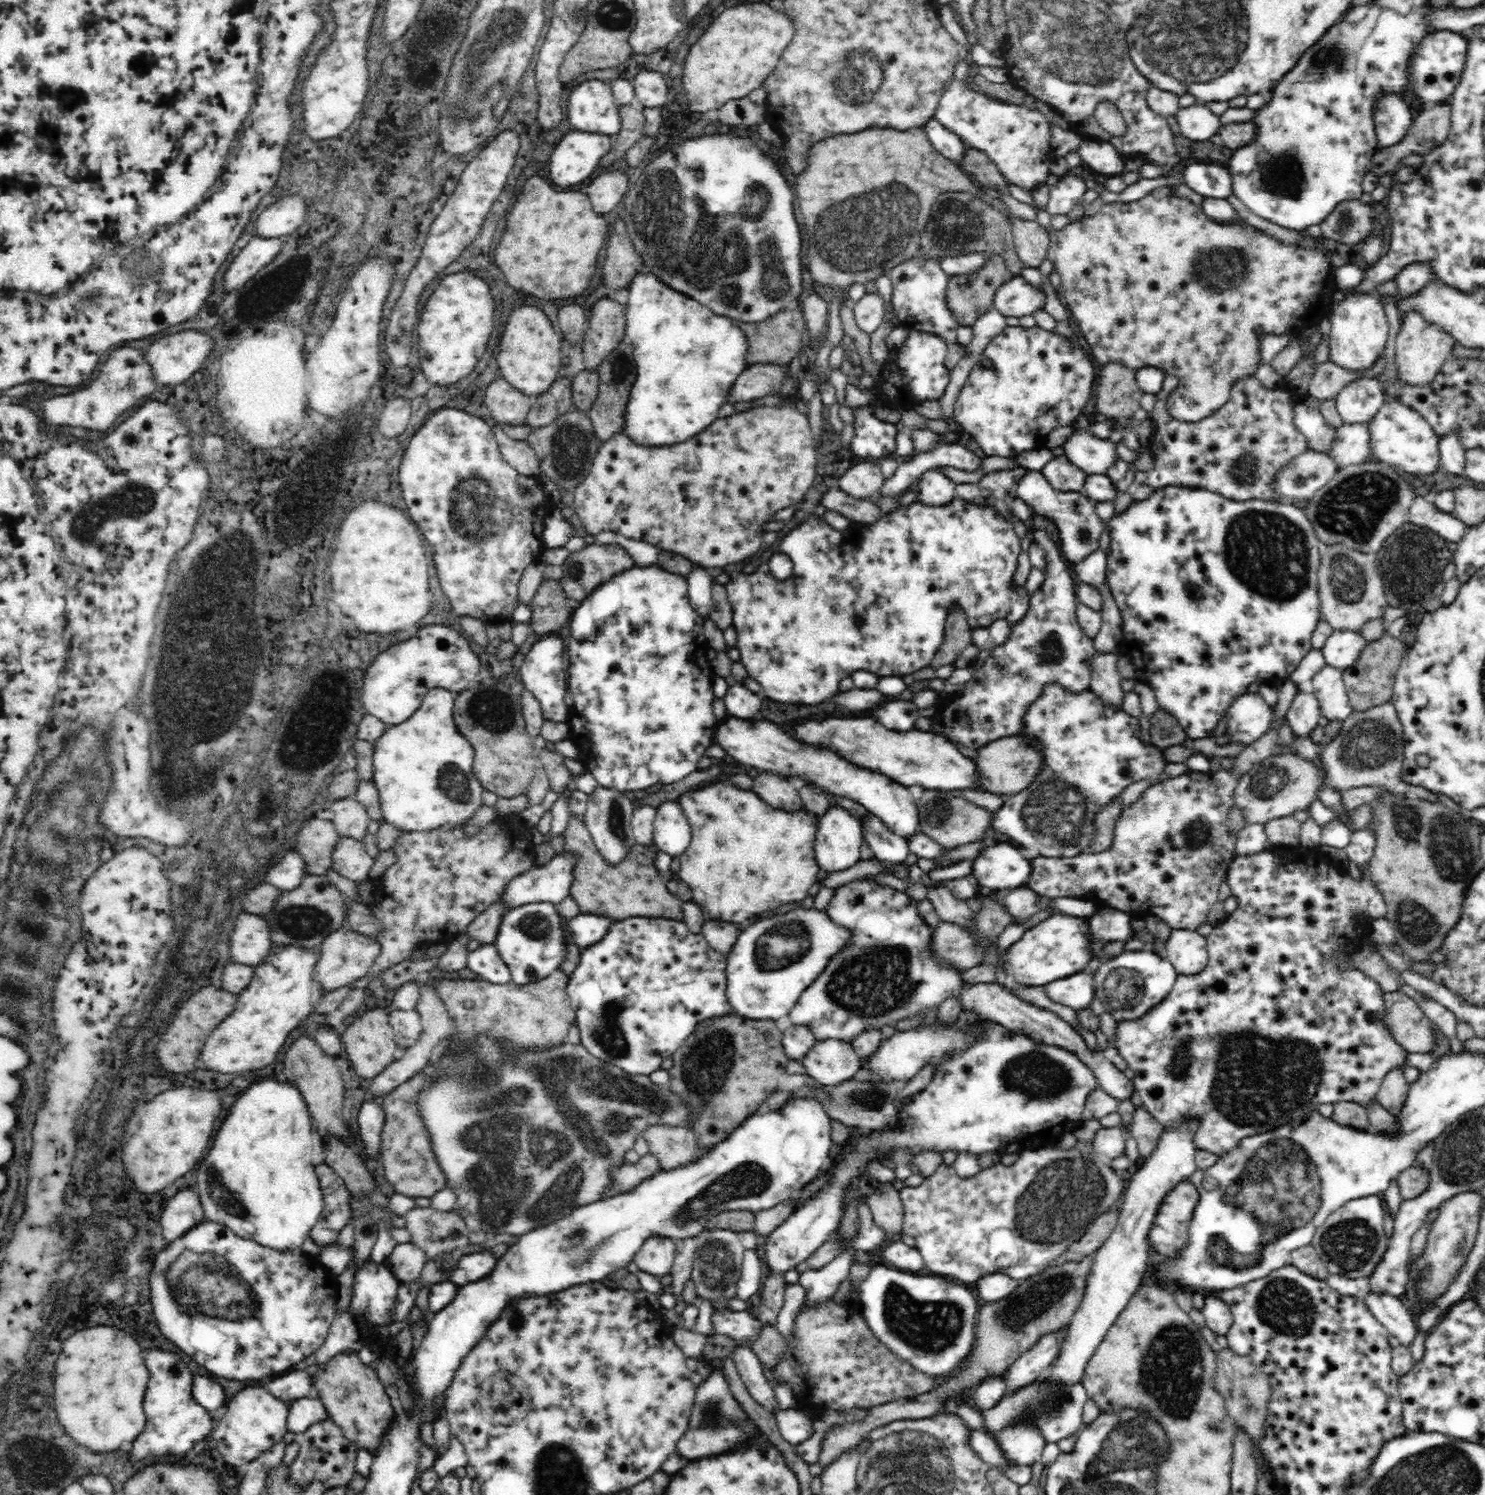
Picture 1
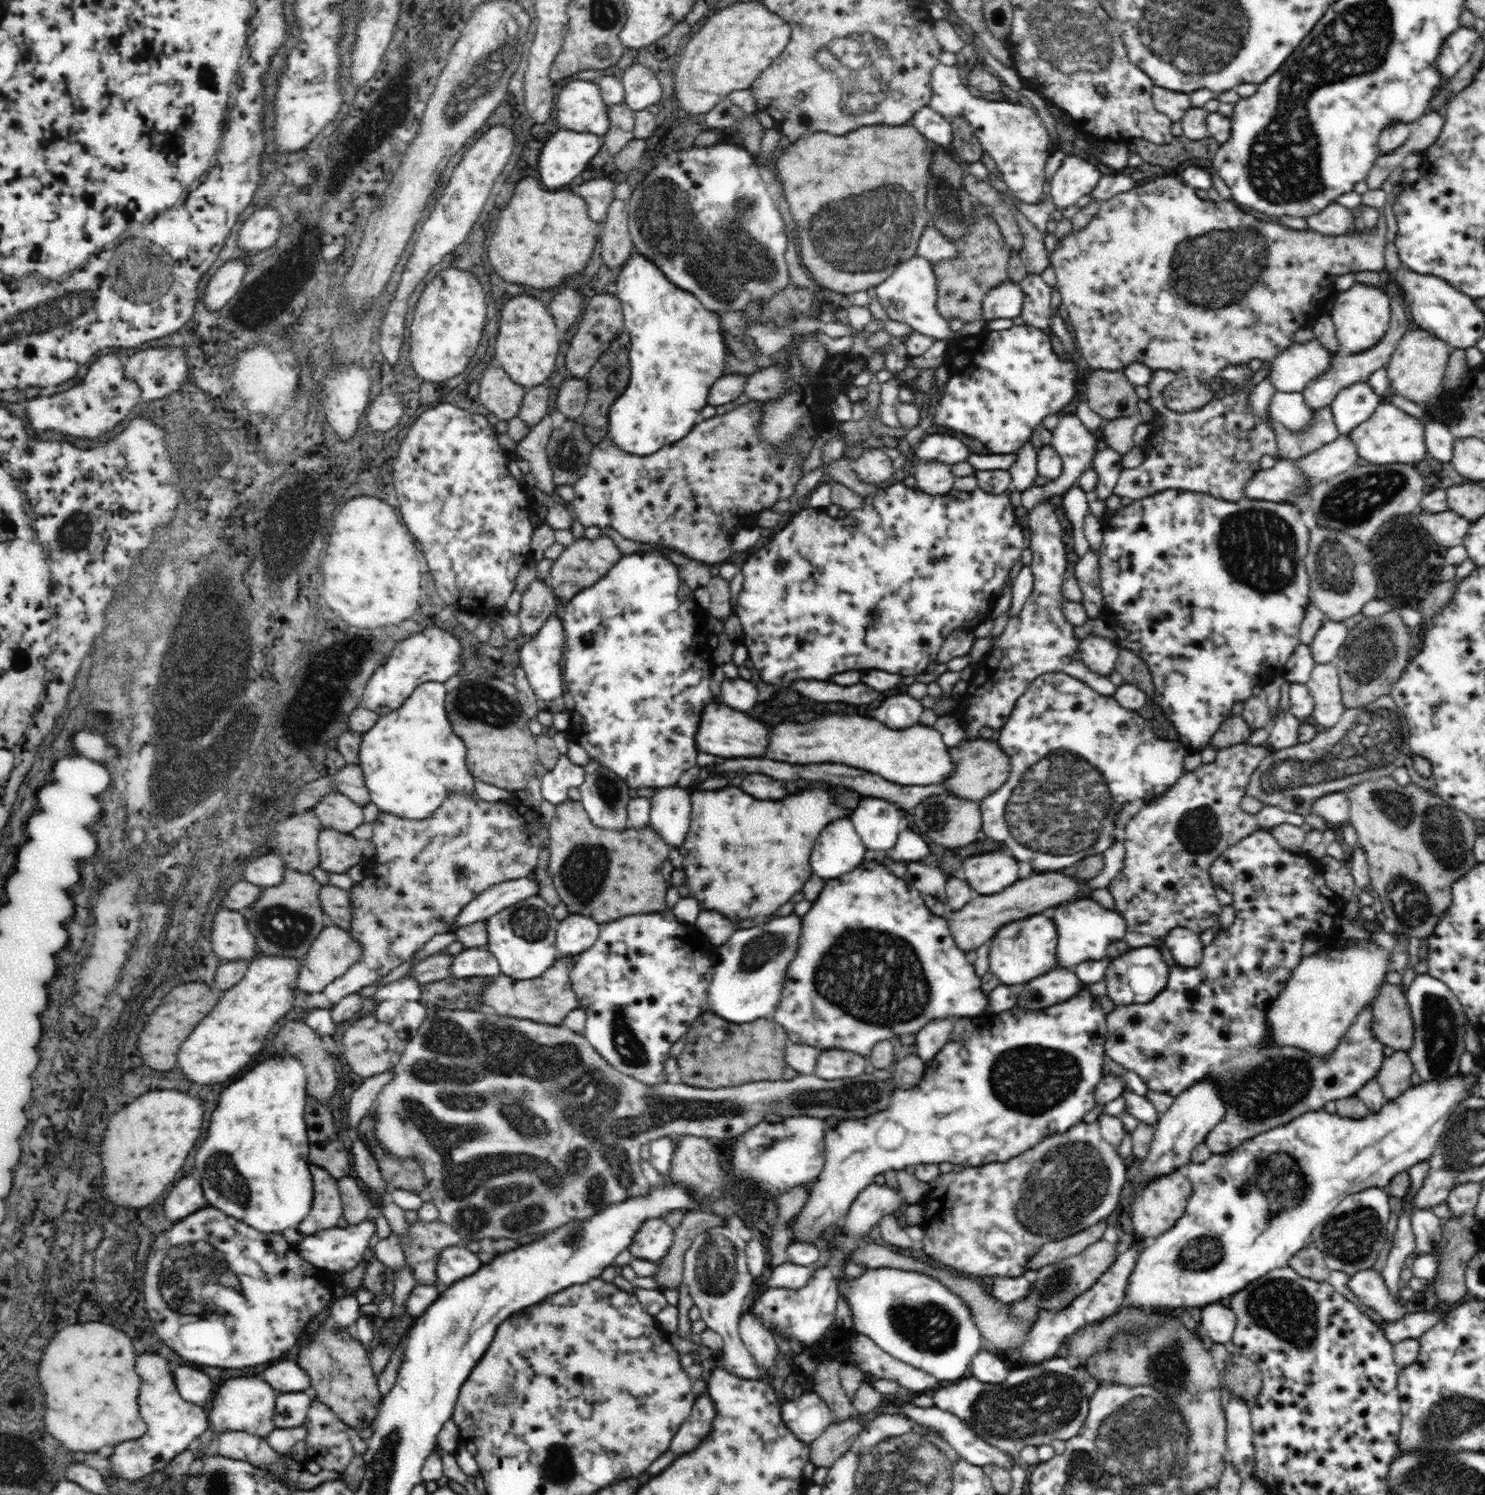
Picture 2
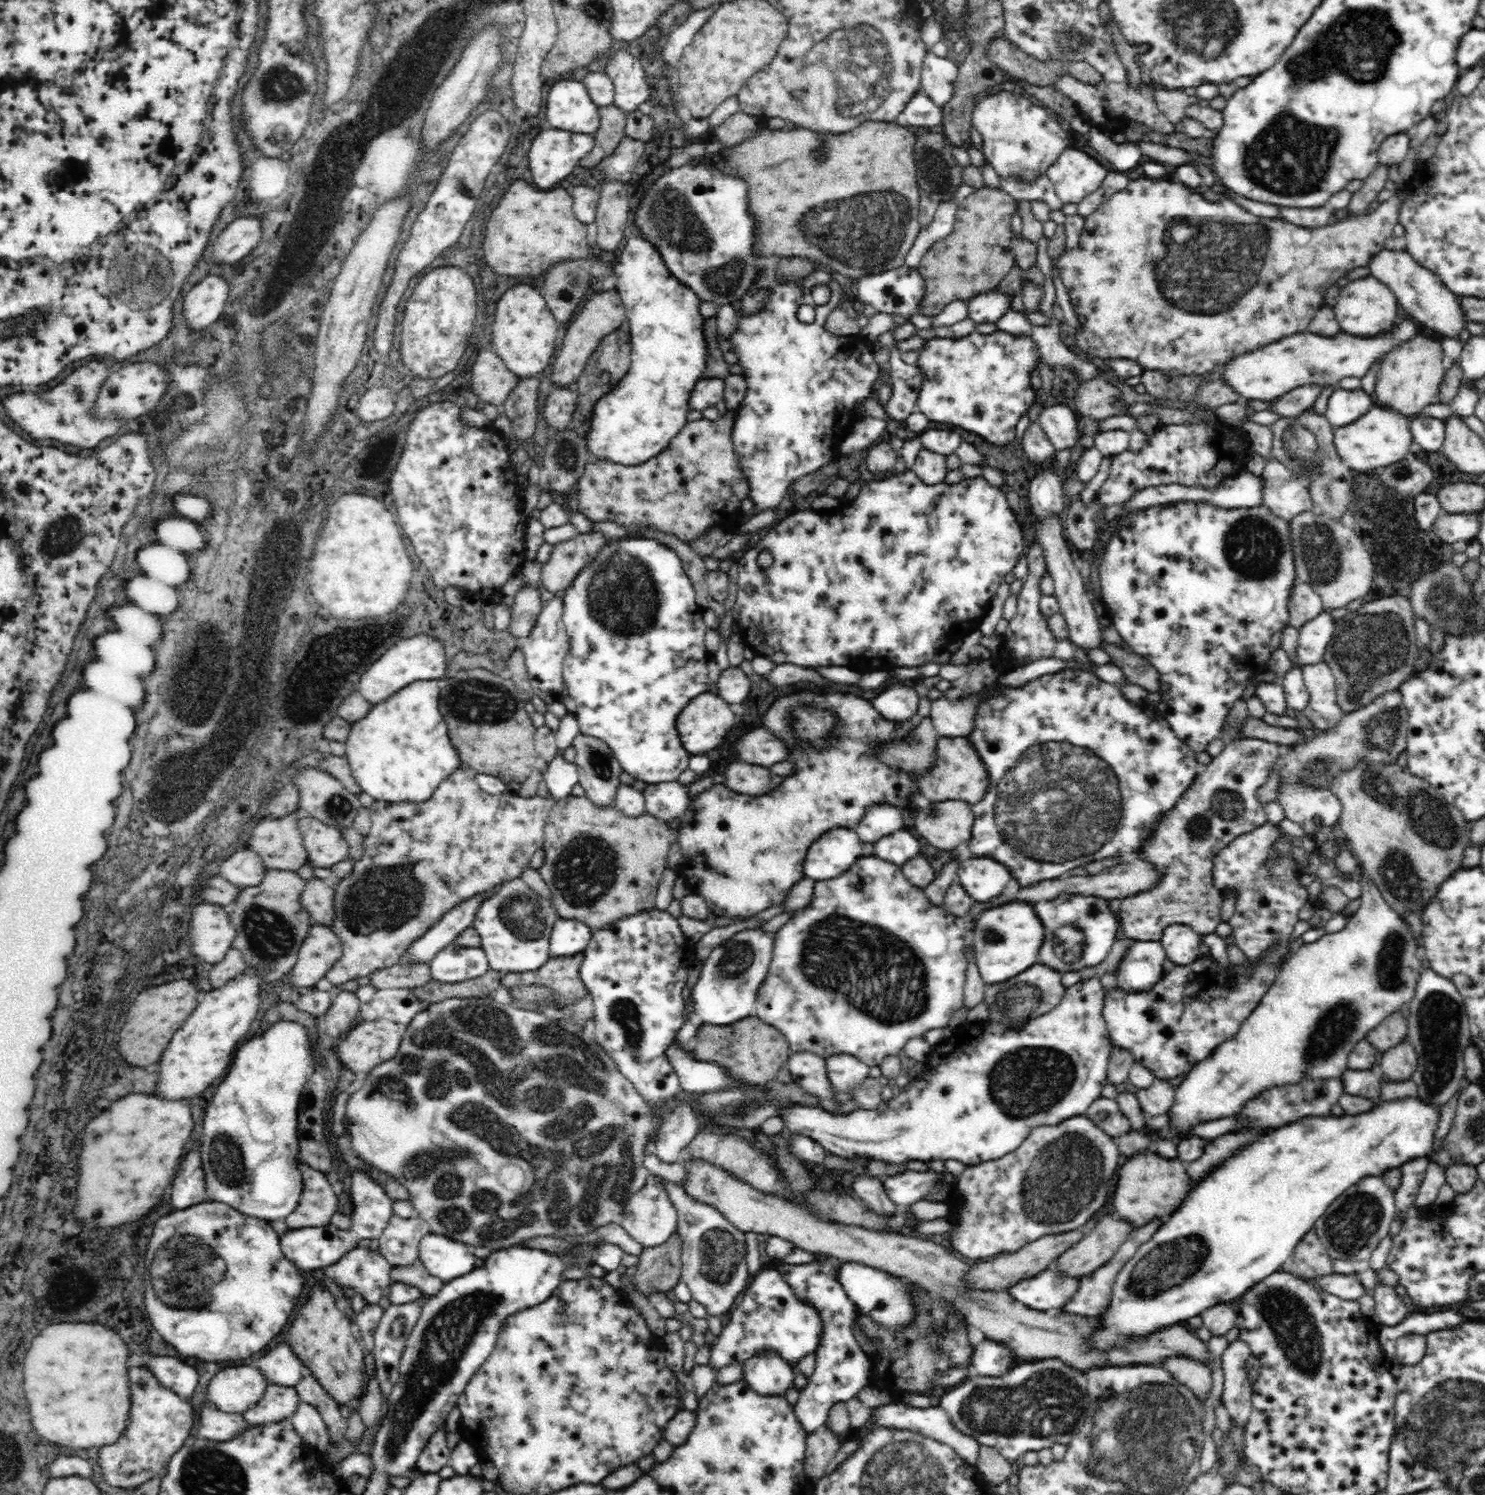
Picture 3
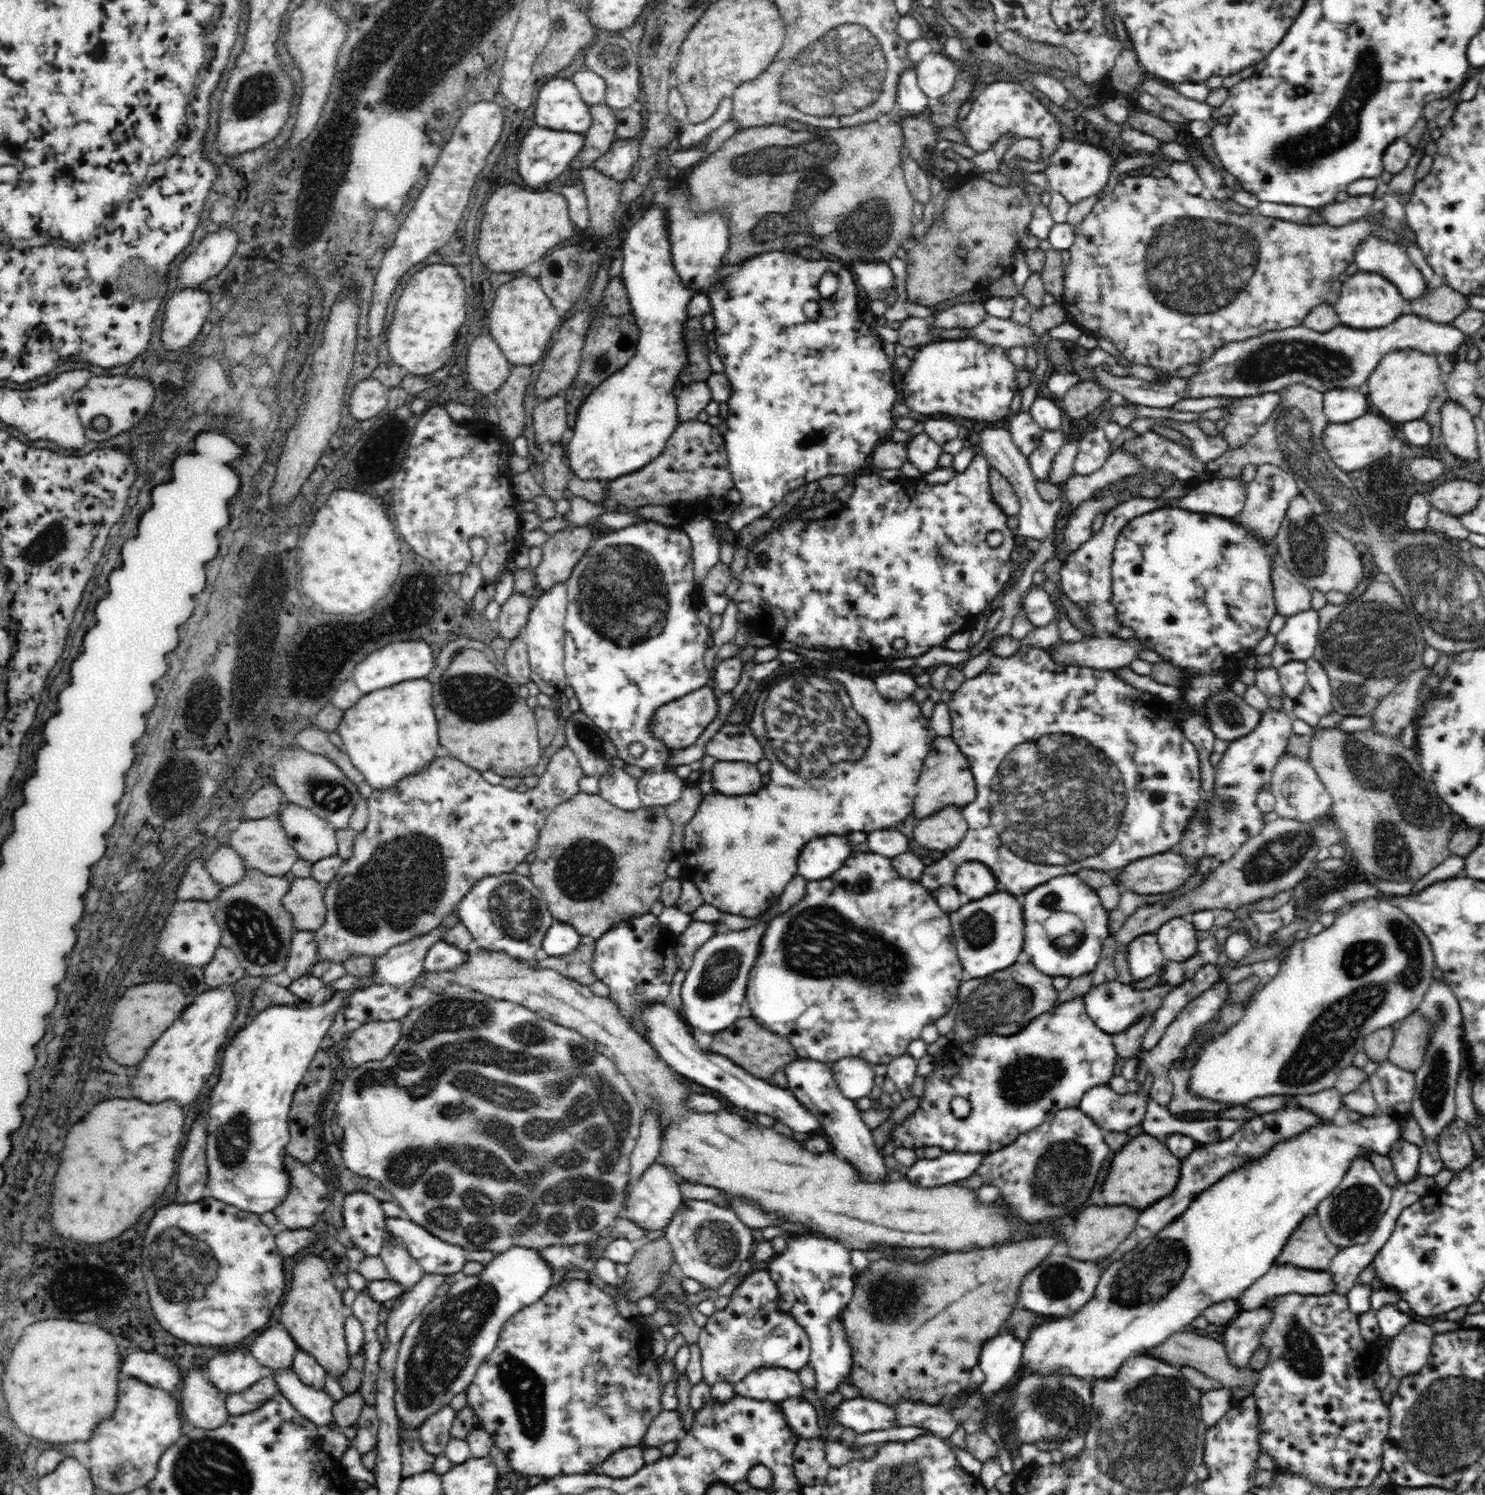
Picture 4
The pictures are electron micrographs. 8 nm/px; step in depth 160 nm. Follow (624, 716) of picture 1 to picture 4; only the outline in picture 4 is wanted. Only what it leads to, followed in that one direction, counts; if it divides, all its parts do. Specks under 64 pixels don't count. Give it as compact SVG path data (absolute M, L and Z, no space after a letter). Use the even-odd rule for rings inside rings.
M642 522L628 526L624 530L612 530L612 534L606 534L604 538L595 538L591 547L587 549L585 555L574 567L570 578L565 582L567 590L567 611L565 614L565 660L564 668L568 686L571 686L575 698L579 702L579 710L588 716L595 726L598 726L618 749L619 758L626 764L638 766L643 772L653 773L660 770L670 770L675 772L676 765L669 763L672 749L668 749L654 735L652 735L651 724L654 714L658 708L668 704L670 701L678 700L686 696L689 692L698 690L708 684L712 677L712 672L704 665L704 652L710 647L708 644L709 634L705 625L698 619L698 610L703 606L701 593L694 579L694 564L692 563L692 543L690 538L682 532L668 530L668 527L660 526L657 522ZM639 742L644 746L644 754L640 758L633 758L629 754L631 744Z

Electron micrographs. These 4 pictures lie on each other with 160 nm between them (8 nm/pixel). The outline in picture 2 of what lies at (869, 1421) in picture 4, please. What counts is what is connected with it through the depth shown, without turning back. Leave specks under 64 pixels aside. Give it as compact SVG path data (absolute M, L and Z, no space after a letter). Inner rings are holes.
M914 1403L903 1404L902 1407L898 1409L898 1412L915 1420L922 1426L929 1426L932 1430L939 1432L945 1438L945 1441L970 1464L983 1467L992 1463L998 1465L998 1467L1002 1467L1003 1470L1007 1470L1008 1472L1012 1470L1011 1466L1015 1464L1015 1461L1010 1455L1003 1454L1003 1451L1000 1451L998 1447L995 1447L993 1444L988 1444L986 1440L978 1436L978 1434L969 1427L969 1424L966 1424L964 1420L959 1419L951 1412L942 1410L936 1406L931 1408L916 1406Z

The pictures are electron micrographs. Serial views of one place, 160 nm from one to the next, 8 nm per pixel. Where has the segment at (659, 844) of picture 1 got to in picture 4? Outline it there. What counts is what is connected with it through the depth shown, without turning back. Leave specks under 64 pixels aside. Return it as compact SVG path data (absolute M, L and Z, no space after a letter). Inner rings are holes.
M674 771L643 772L637 782L638 795L643 806L664 807L682 798L687 783L680 780Z

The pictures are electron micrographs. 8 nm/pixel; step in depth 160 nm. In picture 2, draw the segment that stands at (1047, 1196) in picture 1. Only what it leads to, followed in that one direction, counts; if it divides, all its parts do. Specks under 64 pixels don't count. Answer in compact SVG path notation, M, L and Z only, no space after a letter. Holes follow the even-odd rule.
M1095 1122L1094 1124L1082 1124L1080 1126L1071 1126L1065 1133L1058 1133L1057 1135L1048 1135L1047 1137L1043 1137L1041 1141L1037 1145L1034 1145L1032 1148L1025 1150L1022 1154L1015 1156L1007 1161L988 1163L979 1167L964 1167L959 1170L957 1173L953 1171L949 1173L940 1173L938 1176L932 1181L928 1182L928 1188L924 1192L924 1195L920 1198L918 1206L922 1207L922 1223L918 1226L924 1226L924 1246L922 1246L922 1250L924 1250L924 1254L926 1256L930 1256L932 1260L936 1260L936 1262L942 1262L942 1264L946 1264L948 1268L954 1268L956 1272L966 1272L966 1274L970 1274L970 1276L986 1276L987 1280L991 1278L996 1278L997 1275L1002 1277L1020 1277L1025 1270L1027 1269L1027 1262L1031 1260L1032 1257L1042 1248L1042 1245L1045 1245L1048 1241L1060 1241L1066 1239L1068 1236L1074 1236L1075 1233L1082 1232L1082 1228L1089 1228L1091 1225L1096 1225L1101 1223L1102 1221L1108 1219L1108 1217L1117 1209L1120 1204L1120 1197L1122 1196L1122 1188L1124 1188L1124 1184L1126 1184L1126 1166L1122 1164L1122 1158L1118 1156L1118 1152L1114 1150L1113 1145L1109 1143L1101 1135L1101 1130L1099 1127L1099 1123Z

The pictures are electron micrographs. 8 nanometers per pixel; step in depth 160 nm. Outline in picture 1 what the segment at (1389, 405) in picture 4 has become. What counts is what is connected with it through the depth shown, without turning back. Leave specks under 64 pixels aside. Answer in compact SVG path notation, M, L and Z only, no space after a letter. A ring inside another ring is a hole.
M1418 311L1402 312L1401 327L1394 344L1400 379L1406 386L1422 386L1432 383L1438 372L1441 372L1442 364L1452 357L1455 343L1456 340L1442 327L1428 323Z

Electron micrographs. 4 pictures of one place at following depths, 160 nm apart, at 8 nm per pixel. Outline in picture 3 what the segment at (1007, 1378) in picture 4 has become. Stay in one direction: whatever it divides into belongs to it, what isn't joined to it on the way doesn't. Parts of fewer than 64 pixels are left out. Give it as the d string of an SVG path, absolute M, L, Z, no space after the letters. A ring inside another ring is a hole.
M981 1338L973 1350L971 1366L980 1376L998 1378L1014 1365L1010 1360L1013 1355L1010 1348Z

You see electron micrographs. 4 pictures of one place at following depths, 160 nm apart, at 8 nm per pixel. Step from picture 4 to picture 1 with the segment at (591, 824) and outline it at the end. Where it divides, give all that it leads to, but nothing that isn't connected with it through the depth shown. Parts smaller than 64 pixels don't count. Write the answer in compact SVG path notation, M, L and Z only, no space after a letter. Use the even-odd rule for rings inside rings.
M572 814L563 835L564 854L576 856L570 894L582 912L607 916L614 921L621 921L626 917L665 917L670 920L684 920L681 907L683 902L666 888L666 877L654 866L653 858L659 852L655 844L636 844L618 865L610 865L596 849L592 835L580 817Z

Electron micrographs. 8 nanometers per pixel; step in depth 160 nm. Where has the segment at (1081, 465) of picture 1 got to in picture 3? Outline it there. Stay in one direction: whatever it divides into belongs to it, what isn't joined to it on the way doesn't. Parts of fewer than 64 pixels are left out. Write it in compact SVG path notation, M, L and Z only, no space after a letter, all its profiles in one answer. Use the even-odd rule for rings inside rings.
M1053 403L1040 412L1039 425L1056 450L1072 450L1082 437L1077 416L1068 406Z

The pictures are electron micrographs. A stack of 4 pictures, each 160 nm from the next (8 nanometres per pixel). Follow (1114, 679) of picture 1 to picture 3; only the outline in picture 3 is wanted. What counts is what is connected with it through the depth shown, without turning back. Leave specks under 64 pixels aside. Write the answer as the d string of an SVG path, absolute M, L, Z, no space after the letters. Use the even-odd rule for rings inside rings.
M1050 518L1044 522L1035 522L1034 534L1037 540L1041 542L1047 560L1047 570L1053 578L1055 584L1055 597L1060 603L1060 608L1067 622L1067 630L1069 639L1078 648L1089 652L1096 648L1102 649L1103 629L1100 627L1098 617L1093 605L1091 591L1085 588L1083 576L1074 564L1074 558L1070 553L1070 549L1066 545L1067 541L1062 538L1062 524L1057 518Z

